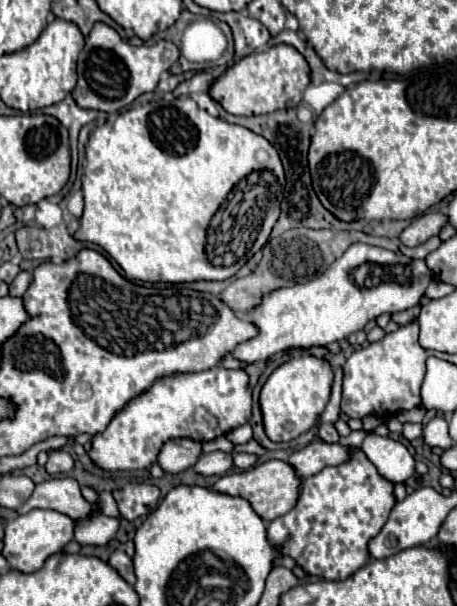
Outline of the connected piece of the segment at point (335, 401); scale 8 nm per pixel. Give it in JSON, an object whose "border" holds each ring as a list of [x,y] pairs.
{"border":[[[338,368],[334,372],[334,380],[331,388],[331,395],[326,408],[321,415],[320,424],[322,421],[329,421],[335,423],[340,414],[340,403],[342,398],[342,382],[343,382],[343,370]]]}

